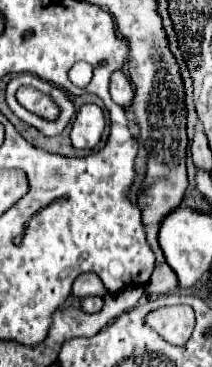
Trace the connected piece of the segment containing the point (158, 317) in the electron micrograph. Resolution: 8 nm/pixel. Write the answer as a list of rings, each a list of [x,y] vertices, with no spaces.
[[[173,305],[173,307],[161,307],[157,311],[151,311],[147,315],[147,323],[165,341],[173,345],[183,345],[193,331],[195,315],[189,305]]]

